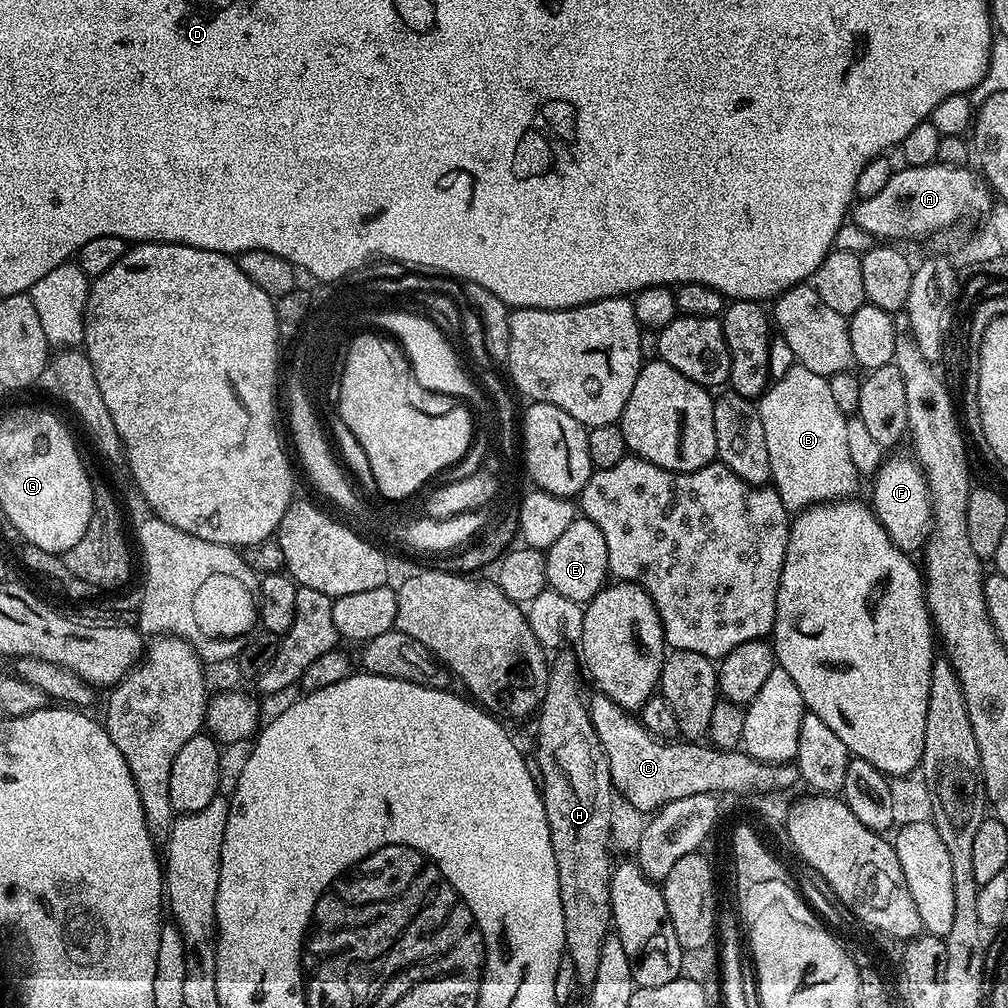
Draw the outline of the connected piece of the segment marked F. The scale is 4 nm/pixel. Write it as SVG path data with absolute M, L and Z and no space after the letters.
M889 455L874 475L872 500L870 507L882 522L886 534L903 552L916 554L928 542L928 533L932 531L932 499L928 493L928 483L924 471L911 455Z

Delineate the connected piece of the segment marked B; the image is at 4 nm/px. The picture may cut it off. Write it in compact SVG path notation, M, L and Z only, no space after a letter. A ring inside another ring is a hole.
M793 363L791 367L771 381L768 391L759 397L758 407L770 456L771 487L782 498L782 506L786 506L788 513L799 514L813 504L826 504L830 500L851 497L855 493L852 491L862 483L862 477L855 469L850 458L849 443L846 442L849 417L838 410L838 405L834 403L828 377L814 374L814 370L806 370L806 366L801 364Z

